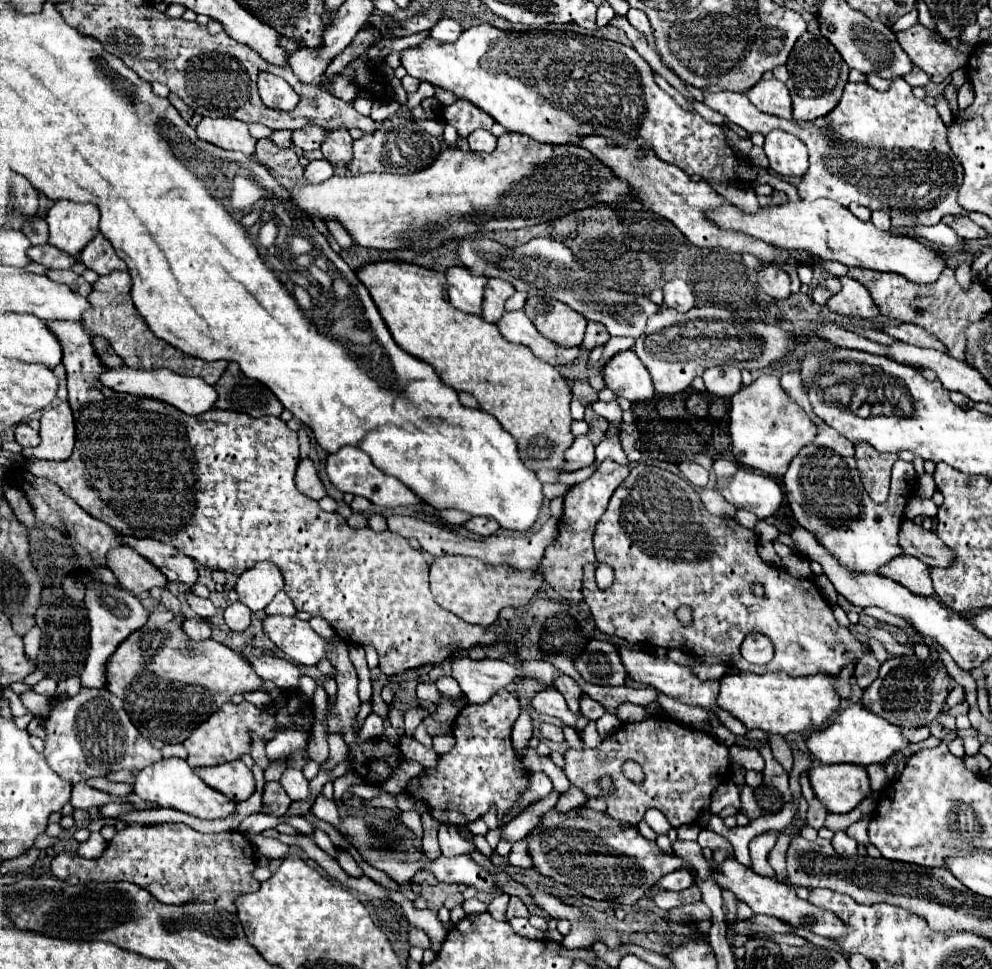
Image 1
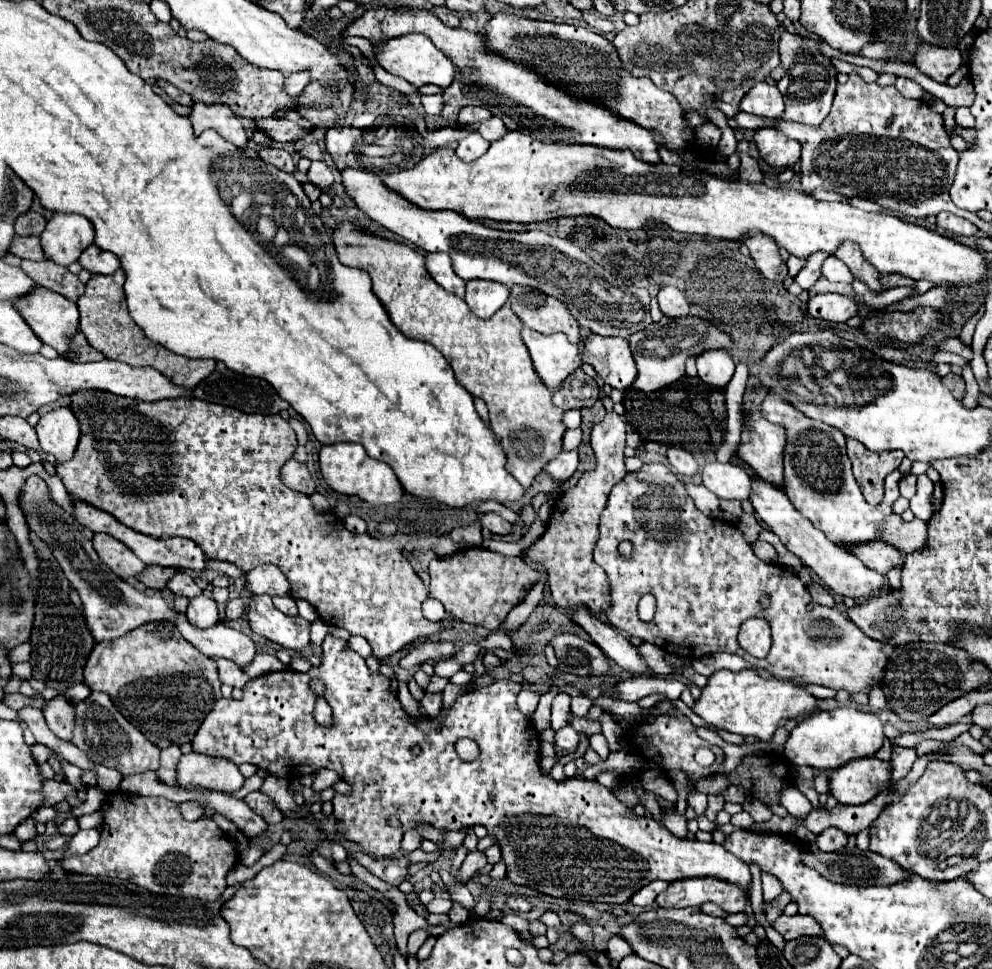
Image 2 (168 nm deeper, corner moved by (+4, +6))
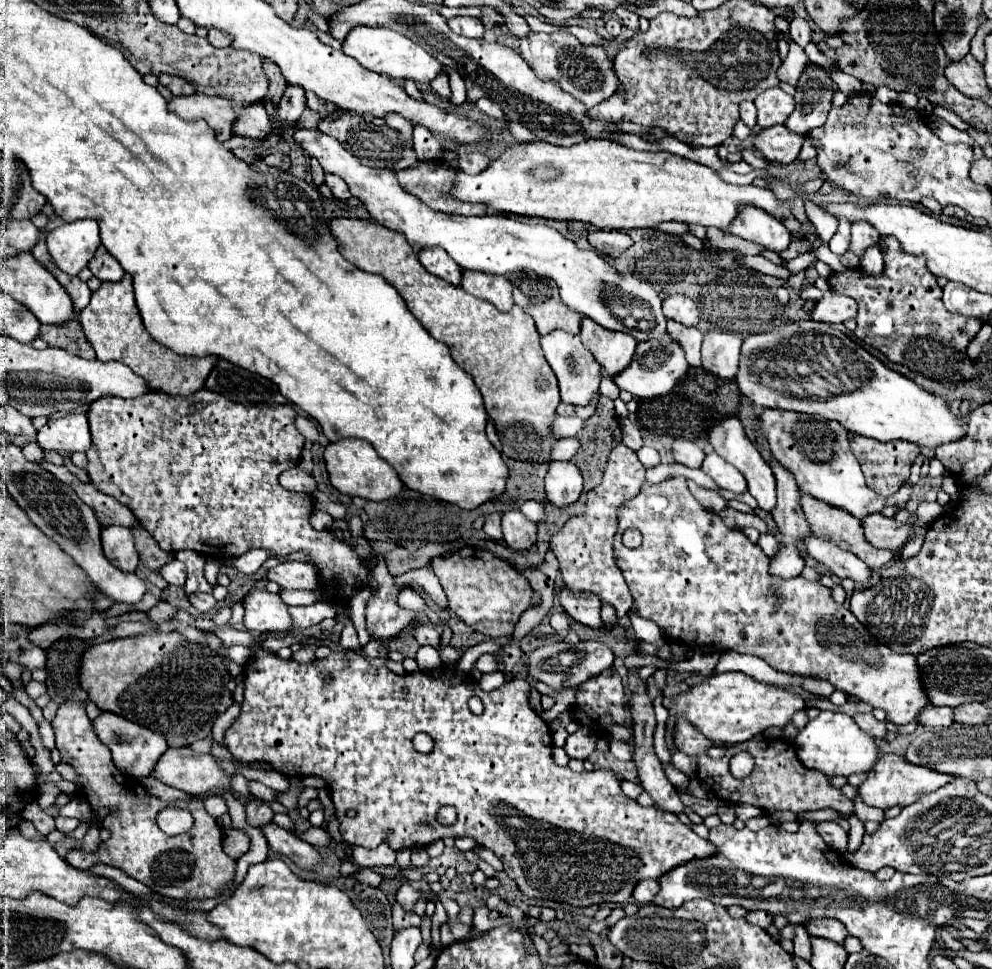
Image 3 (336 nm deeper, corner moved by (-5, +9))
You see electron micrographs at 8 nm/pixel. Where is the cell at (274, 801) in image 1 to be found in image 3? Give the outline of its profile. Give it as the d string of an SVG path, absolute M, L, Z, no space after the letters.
M254 797L246 805L246 821L252 827L260 827L260 825L264 825L264 821L272 821L272 817L274 817L274 811L270 809L270 805L258 797Z

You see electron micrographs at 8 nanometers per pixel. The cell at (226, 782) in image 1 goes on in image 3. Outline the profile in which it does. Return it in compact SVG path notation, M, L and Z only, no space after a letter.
M168 749L152 771L162 783L190 795L202 795L210 789L228 789L232 775L226 773L212 755L192 753L192 749Z

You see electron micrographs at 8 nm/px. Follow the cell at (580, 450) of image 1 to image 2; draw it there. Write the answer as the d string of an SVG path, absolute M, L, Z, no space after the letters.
M573 450L573 452L561 452L555 460L551 460L551 462L545 464L543 472L545 472L553 482L563 484L563 482L567 482L567 480L575 474L577 464L579 464L579 454L577 454L577 450Z

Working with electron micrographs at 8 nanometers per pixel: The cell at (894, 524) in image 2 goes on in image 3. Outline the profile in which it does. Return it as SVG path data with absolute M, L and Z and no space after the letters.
M882 513L868 515L862 521L862 527L864 527L868 541L872 541L872 545L884 547L890 551L902 549L906 545L906 541L910 539L910 533L914 529L912 523L898 523L896 519L884 517Z

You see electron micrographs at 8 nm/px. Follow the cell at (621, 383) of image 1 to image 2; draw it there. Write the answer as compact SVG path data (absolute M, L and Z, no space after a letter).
M583 332L583 362L591 364L595 372L611 388L625 390L637 376L635 360L625 338L605 338L593 332Z

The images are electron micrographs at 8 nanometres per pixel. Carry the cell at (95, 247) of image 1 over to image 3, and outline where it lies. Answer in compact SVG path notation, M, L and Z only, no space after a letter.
M98 247L96 255L88 263L88 267L94 273L94 277L98 277L100 281L120 281L124 275L122 265L104 247Z

